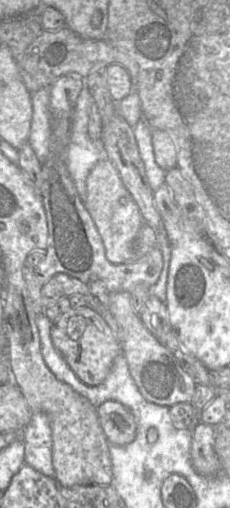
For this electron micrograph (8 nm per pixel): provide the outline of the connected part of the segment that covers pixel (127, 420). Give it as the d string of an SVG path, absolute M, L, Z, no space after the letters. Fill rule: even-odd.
M105 401L97 407L99 422L110 444L126 446L136 437L133 414L120 402Z

